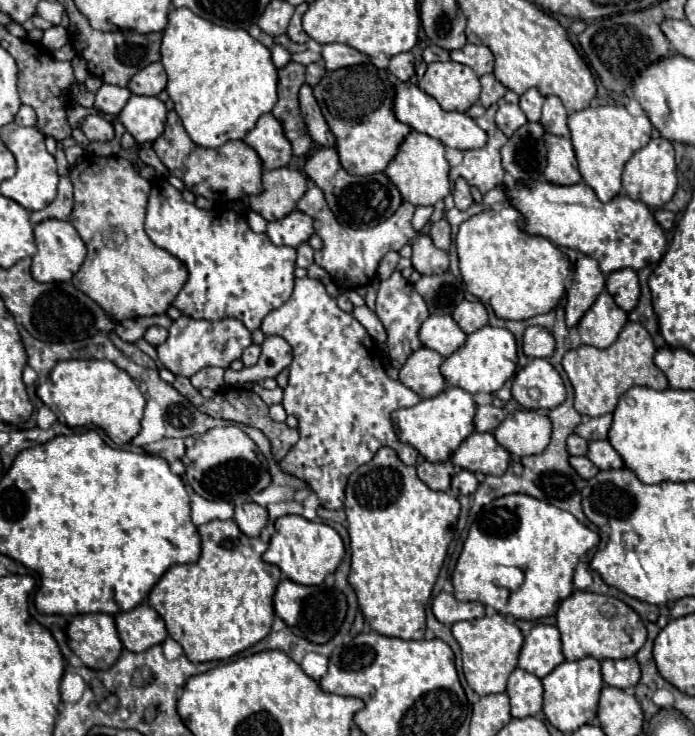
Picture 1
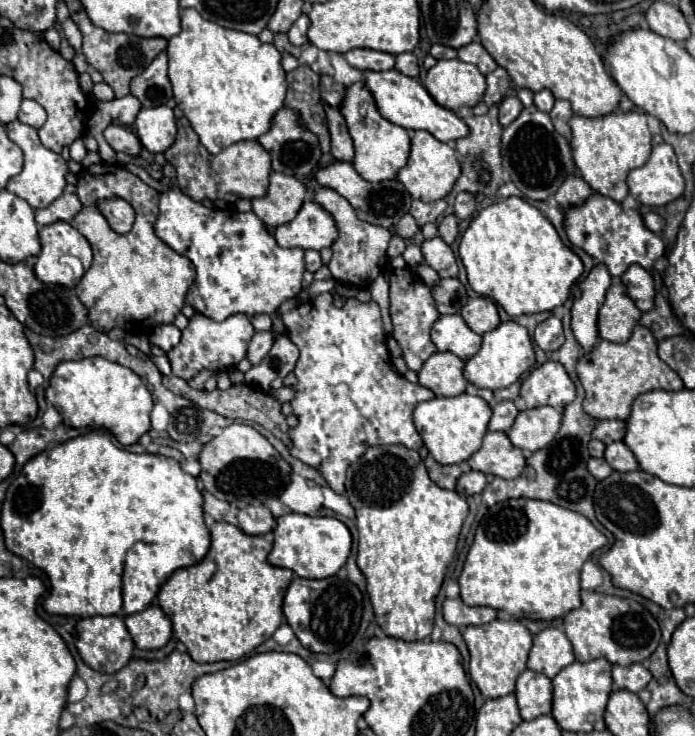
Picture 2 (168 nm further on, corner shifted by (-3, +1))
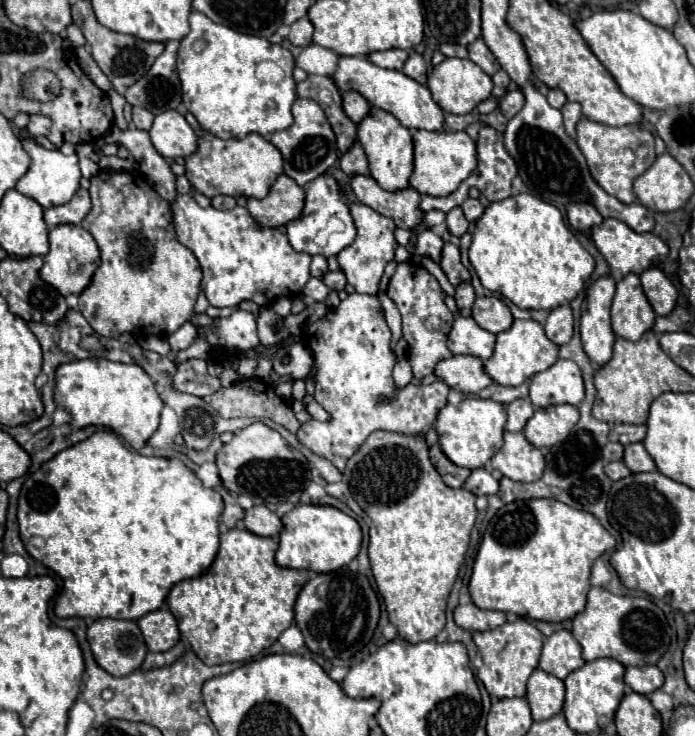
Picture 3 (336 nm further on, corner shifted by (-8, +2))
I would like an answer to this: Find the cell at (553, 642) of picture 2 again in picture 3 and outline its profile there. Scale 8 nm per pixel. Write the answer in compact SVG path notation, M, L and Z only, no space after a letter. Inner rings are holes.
M556 631L544 641L540 669L544 669L546 673L556 675L558 679L566 679L568 673L580 669L582 665L582 647L570 631Z

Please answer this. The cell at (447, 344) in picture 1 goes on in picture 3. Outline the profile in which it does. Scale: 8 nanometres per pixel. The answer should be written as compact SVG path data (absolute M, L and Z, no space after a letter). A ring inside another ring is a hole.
M458 315L448 335L448 349L454 355L474 355L486 361L494 353L494 341L496 341L496 335L476 325L472 317Z

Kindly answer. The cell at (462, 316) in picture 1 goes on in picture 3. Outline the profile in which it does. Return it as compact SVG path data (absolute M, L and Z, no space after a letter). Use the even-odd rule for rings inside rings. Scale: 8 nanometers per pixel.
M498 297L476 299L476 303L472 307L472 317L482 329L486 329L490 333L502 333L514 321L508 305Z

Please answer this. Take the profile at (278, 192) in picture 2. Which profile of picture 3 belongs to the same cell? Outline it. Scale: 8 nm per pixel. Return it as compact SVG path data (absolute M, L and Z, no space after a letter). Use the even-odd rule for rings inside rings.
M280 175L264 199L248 199L248 211L260 227L282 227L304 207L304 189L288 175Z

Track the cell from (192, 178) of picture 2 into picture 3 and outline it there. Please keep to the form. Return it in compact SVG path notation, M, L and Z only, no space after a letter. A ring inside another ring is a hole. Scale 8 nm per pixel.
M206 133L198 139L198 151L186 157L186 177L194 189L206 197L230 195L230 197L256 197L262 199L276 177L282 173L282 155L280 151L264 139L260 133L248 133L244 139L218 139L212 133Z

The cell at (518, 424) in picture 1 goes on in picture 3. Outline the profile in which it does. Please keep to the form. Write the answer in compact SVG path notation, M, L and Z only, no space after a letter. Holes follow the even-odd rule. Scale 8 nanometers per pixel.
M552 405L544 409L536 409L534 417L528 421L524 435L538 449L554 447L564 441L572 427L578 423L580 413L574 405Z

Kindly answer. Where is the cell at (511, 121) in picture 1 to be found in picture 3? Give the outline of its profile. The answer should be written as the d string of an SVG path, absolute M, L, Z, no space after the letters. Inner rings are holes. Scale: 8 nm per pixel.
M518 89L508 91L508 93L500 99L500 111L504 113L506 119L512 119L512 117L522 109L522 105L524 105L524 95L522 95Z

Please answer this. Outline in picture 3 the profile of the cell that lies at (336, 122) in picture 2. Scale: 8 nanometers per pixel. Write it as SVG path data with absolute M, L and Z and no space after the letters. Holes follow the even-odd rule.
M354 143L354 147L340 159L340 167L346 175L356 177L356 175L370 175L366 153L360 143Z

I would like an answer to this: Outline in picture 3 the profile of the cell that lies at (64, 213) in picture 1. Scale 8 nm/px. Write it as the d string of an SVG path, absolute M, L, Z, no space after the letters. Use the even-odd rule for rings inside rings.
M78 189L70 203L46 209L44 221L46 221L48 229L52 229L56 225L64 225L64 223L80 225L82 219L88 215L88 211L90 211L90 195L86 189Z

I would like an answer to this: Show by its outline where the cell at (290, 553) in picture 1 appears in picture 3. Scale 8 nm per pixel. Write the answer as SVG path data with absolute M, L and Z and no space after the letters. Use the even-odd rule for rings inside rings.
M296 505L292 511L288 511L282 517L282 523L284 523L284 529L280 533L280 547L276 551L276 563L280 567L308 569L314 573L330 573L330 571L336 571L336 569L348 565L360 551L362 529L360 529L358 521L352 519L350 515L342 513L336 507L330 507L330 505Z

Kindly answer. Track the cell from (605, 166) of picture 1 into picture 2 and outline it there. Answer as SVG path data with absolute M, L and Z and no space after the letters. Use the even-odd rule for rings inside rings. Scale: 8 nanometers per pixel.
M611 112L597 118L573 116L569 122L573 130L571 148L575 166L581 172L583 180L599 194L621 202L627 196L627 172L643 166L647 162L651 144L651 132L647 126L647 116L641 112Z

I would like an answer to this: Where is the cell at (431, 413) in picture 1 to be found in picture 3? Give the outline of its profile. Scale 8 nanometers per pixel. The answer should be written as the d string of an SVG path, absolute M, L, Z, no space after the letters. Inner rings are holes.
M464 399L460 405L446 405L440 409L436 417L436 431L440 447L444 449L444 455L456 463L458 467L466 469L478 469L484 467L496 451L502 447L502 435L506 425L506 409L502 403L496 403L492 399Z

